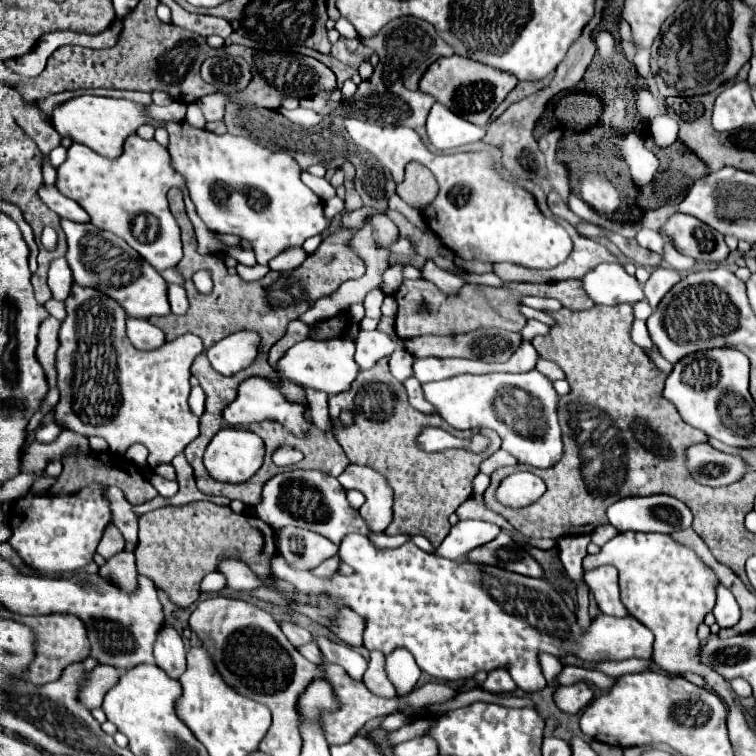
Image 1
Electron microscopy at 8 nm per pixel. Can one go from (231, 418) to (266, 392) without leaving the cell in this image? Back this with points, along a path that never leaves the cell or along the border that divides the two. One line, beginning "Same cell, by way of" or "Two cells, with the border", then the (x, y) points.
Same cell, by way of (235, 419)

